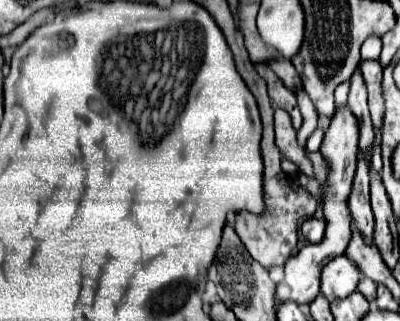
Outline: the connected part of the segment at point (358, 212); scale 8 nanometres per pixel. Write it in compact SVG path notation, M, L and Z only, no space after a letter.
M375 141L373 145L369 147L369 151L363 151L359 153L359 159L357 159L357 171L355 171L355 179L353 179L353 187L351 187L351 195L349 195L349 211L351 211L351 217L355 221L355 225L359 227L359 231L363 231L363 237L369 241L373 241L373 213L371 213L371 203L369 203L369 161L371 161L371 155L373 155L373 147L375 147Z

